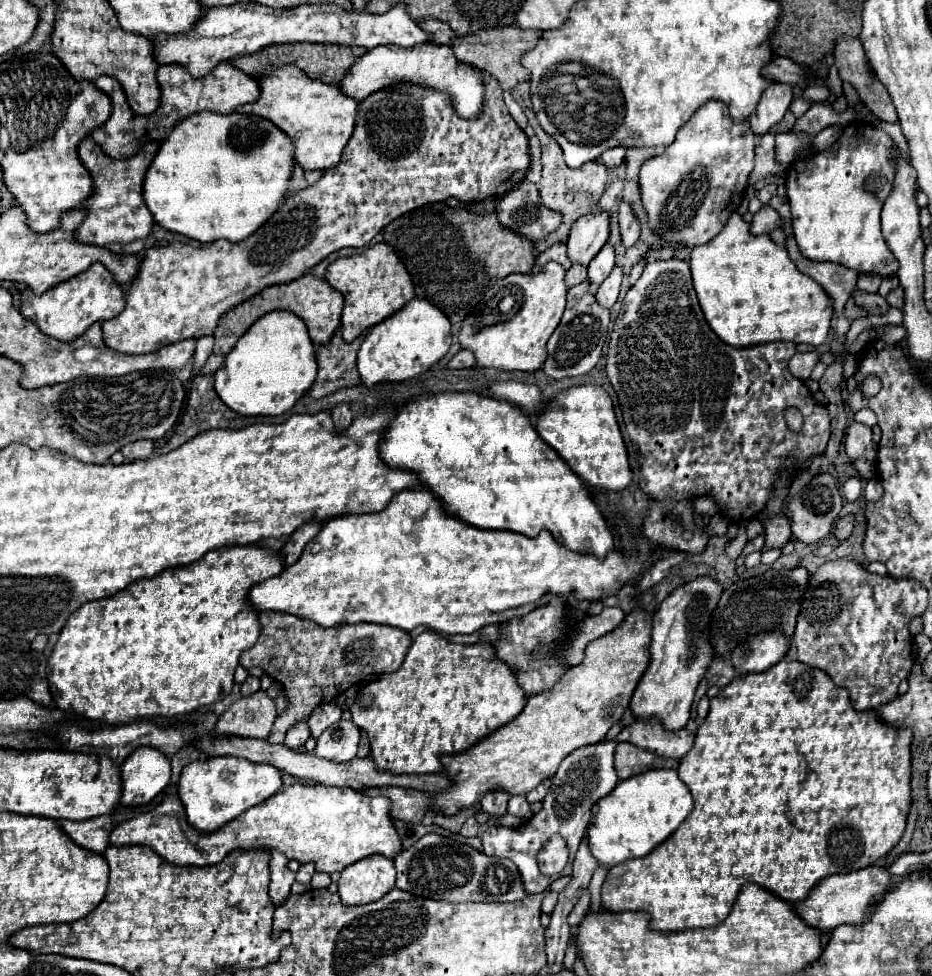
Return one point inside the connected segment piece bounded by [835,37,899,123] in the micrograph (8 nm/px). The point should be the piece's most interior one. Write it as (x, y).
(850, 59)

